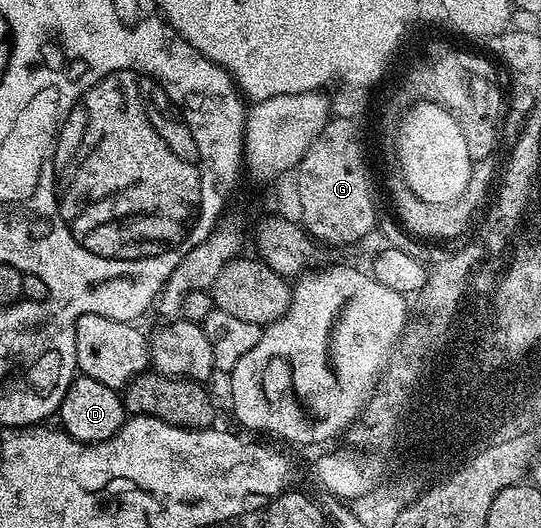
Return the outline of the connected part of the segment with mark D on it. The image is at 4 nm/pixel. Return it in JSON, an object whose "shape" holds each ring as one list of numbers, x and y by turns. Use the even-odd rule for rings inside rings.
{"shape":[[148,370,142,376,136,376,122,389,120,395,116,389,105,386,105,382,97,382,97,378,79,374,69,386,69,390,65,390,65,398,59,407,57,420,63,431,82,444,96,444,113,438,113,434,121,430,125,419,123,404,128,408,128,413,152,416,178,428,209,428,216,423,215,404,203,388,206,387,202,383,193,380,162,376,160,372]]}

